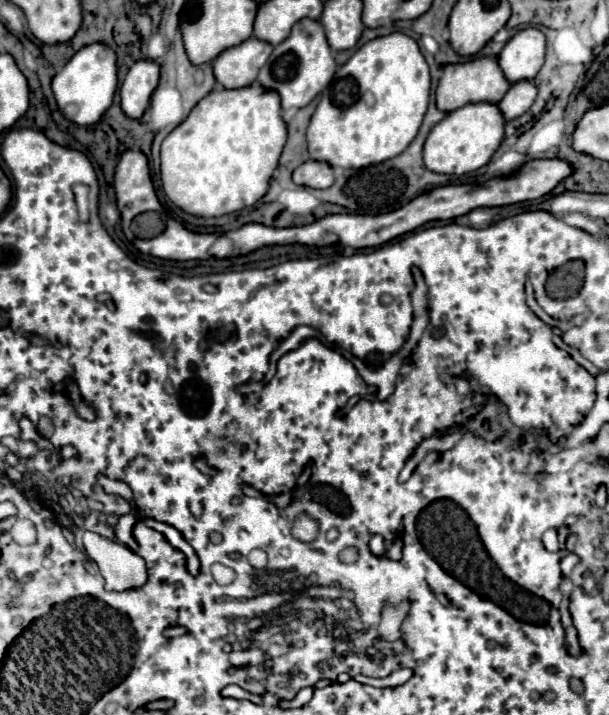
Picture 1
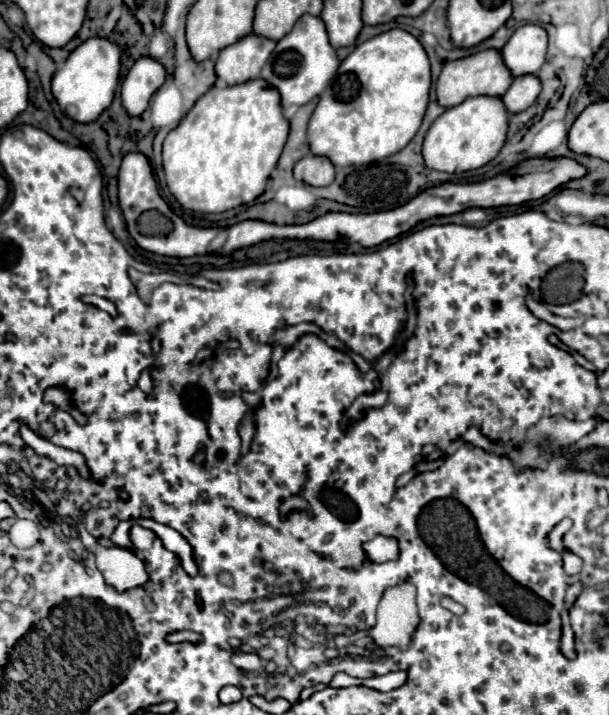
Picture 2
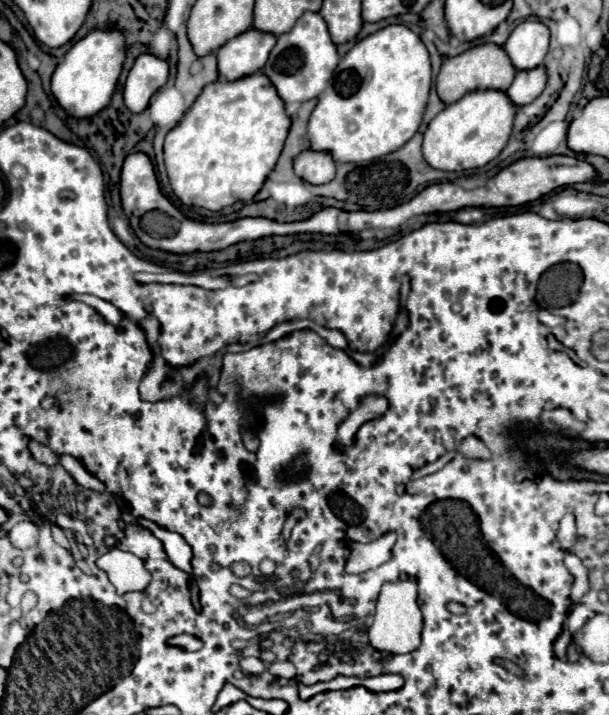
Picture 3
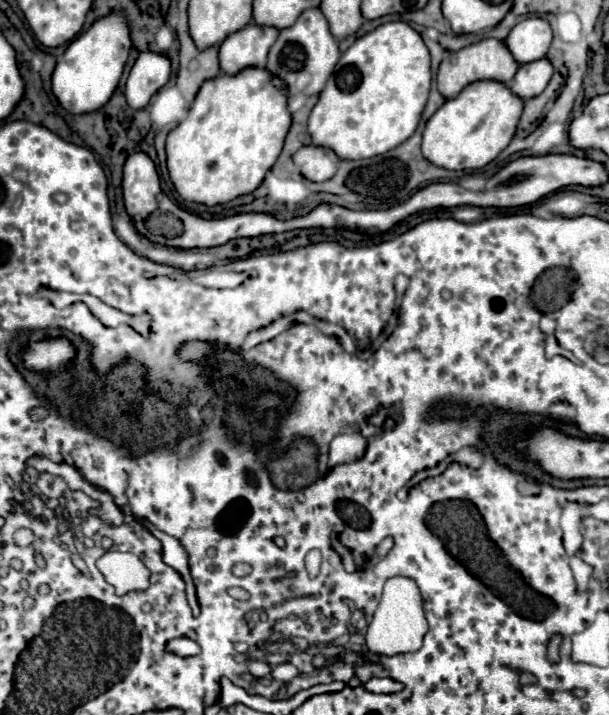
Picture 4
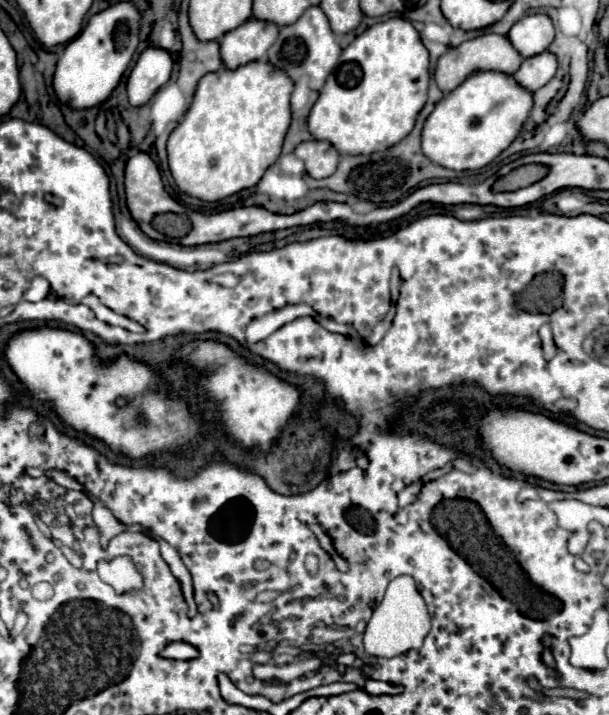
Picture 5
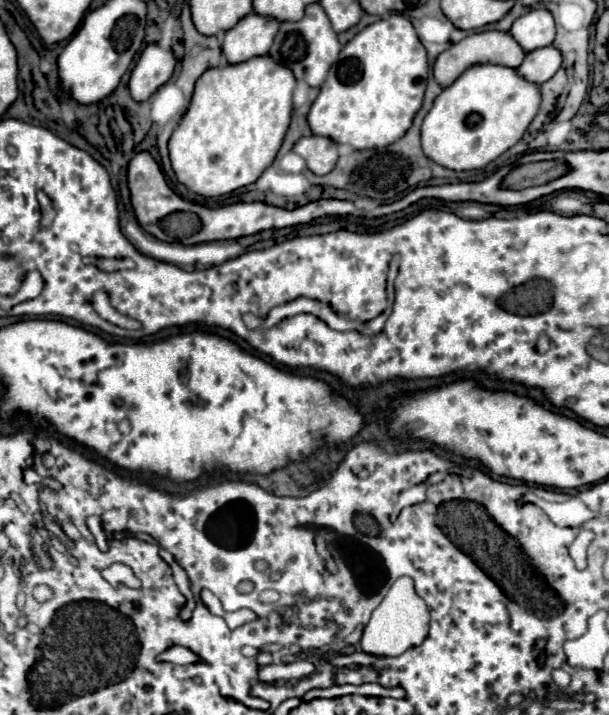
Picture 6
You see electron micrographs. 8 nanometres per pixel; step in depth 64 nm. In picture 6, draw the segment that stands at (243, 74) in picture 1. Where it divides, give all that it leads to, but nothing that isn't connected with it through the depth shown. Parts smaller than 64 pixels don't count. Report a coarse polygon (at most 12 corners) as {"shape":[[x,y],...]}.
{"shape":[[250,12],[224,36],[230,64],[268,54],[280,22]]}

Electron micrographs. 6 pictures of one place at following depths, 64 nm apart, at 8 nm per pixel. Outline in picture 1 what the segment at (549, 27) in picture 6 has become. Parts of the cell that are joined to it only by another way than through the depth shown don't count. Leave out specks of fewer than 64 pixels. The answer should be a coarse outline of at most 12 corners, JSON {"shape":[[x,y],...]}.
{"shape":[[516,32],[498,54],[510,82],[532,80],[544,64],[546,36]]}

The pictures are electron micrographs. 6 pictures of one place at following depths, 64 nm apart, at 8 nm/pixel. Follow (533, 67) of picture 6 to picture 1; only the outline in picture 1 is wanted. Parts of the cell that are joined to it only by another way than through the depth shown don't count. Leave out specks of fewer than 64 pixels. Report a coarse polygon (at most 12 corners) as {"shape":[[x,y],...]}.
{"shape":[[532,80],[514,82],[498,108],[506,120],[522,116],[534,104]]}

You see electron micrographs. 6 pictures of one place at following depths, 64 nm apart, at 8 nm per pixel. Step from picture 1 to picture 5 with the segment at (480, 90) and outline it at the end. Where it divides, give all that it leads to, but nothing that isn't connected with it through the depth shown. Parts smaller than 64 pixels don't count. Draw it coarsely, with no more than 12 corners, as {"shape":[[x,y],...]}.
{"shape":[[482,34],[448,48],[436,84],[454,90],[474,70],[514,74],[522,64],[508,36]]}

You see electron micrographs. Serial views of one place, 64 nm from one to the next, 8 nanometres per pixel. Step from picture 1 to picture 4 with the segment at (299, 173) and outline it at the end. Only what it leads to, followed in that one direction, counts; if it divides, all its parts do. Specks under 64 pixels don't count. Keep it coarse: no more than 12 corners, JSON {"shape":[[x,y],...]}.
{"shape":[[302,146],[294,162],[302,176],[324,182],[336,174],[338,156],[324,146]]}

